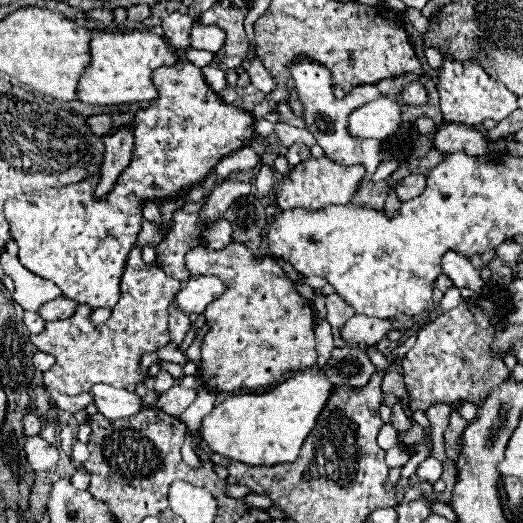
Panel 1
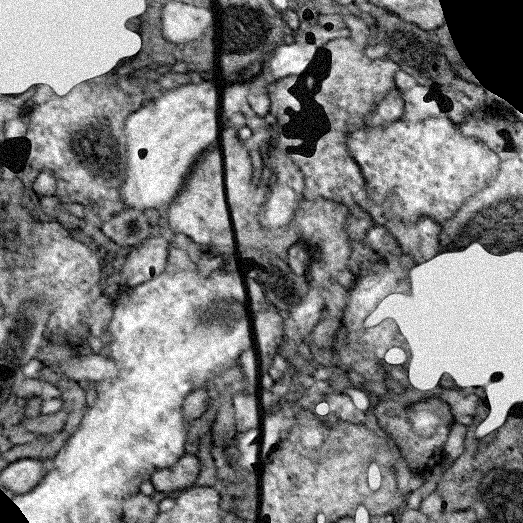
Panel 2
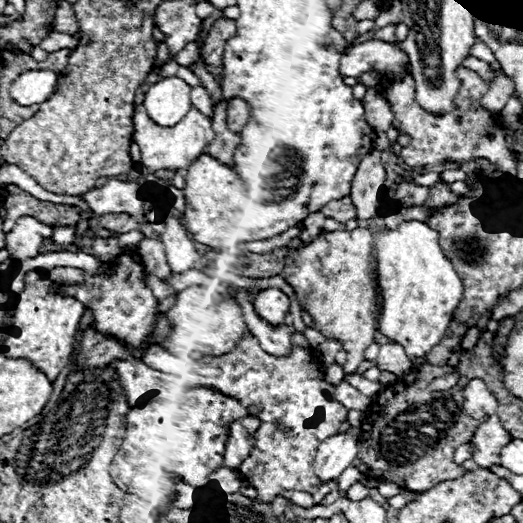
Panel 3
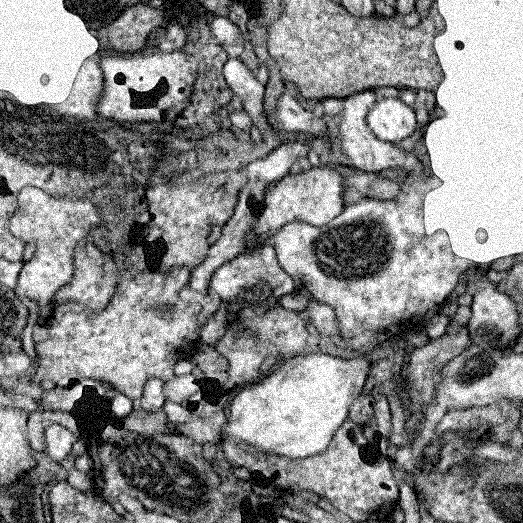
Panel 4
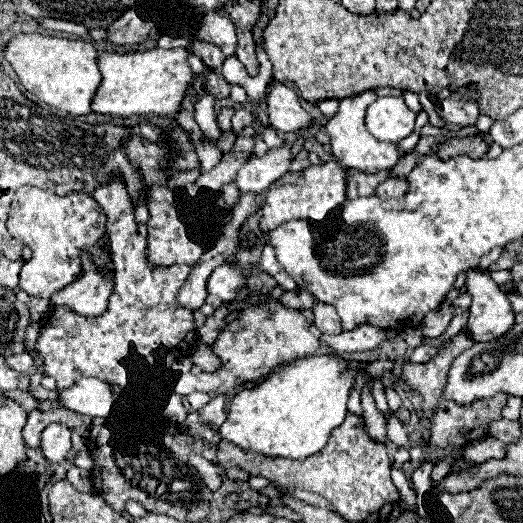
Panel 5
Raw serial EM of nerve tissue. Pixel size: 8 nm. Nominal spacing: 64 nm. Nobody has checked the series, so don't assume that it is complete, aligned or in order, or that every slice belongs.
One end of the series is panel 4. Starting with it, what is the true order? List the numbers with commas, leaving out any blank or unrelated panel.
4, 5, 3, 2, 1

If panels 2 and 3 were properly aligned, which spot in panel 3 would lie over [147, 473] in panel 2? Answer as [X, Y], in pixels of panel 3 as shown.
[241, 24]

